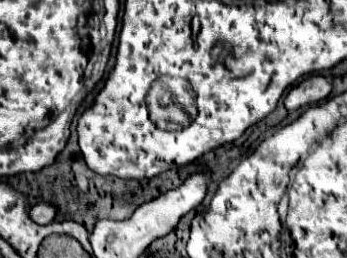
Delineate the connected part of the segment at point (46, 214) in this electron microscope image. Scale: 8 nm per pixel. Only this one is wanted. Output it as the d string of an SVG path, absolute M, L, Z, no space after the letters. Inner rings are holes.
M47 202L35 204L35 206L31 206L31 210L29 210L29 218L31 218L33 222L37 222L37 224L49 224L49 222L53 222L53 218L55 218L55 208L53 208L51 204L47 204Z

